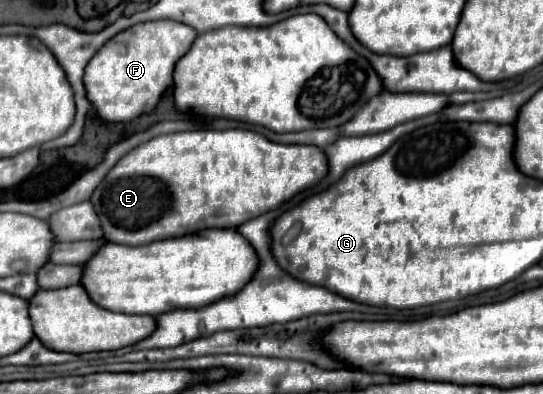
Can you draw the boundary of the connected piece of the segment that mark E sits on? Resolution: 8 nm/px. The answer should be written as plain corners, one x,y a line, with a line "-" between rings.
194,130
194,132
174,132
174,134
164,134
164,136
156,136
140,146
136,146
136,150
130,150
124,158
120,158
120,162
116,162
116,166
106,174
104,182
100,182
100,186
92,192
90,202
92,206
96,206
96,214
100,218
100,226
104,230
104,240
114,242
114,244
128,244
128,246
140,246
140,244
150,244
154,240
164,240
164,238
174,238
174,236
184,236
184,234
194,234
196,230
204,230
204,228
236,228
240,224
244,224
250,218
256,218
264,212
276,210
282,202
286,202
288,198
292,198
294,194
302,192
304,188
312,188
314,184
318,184
328,172
328,162
326,156
320,148
316,146
300,146
300,144
274,144
270,140
266,140
262,134
256,134
252,130

